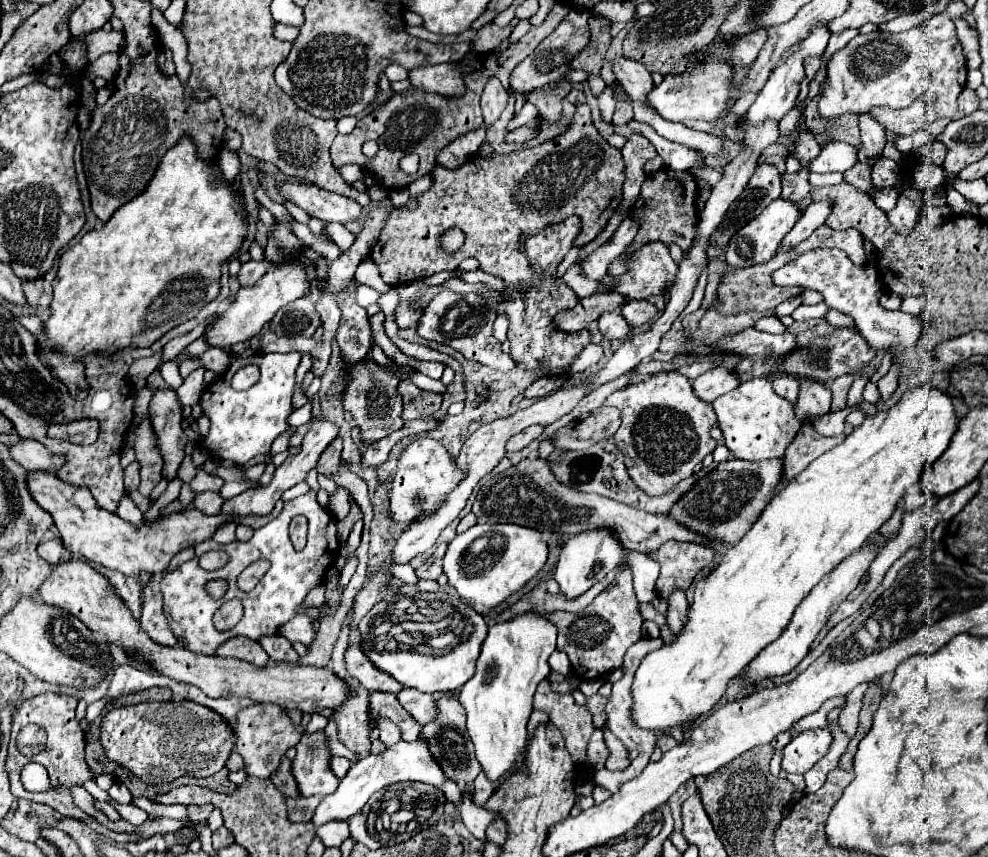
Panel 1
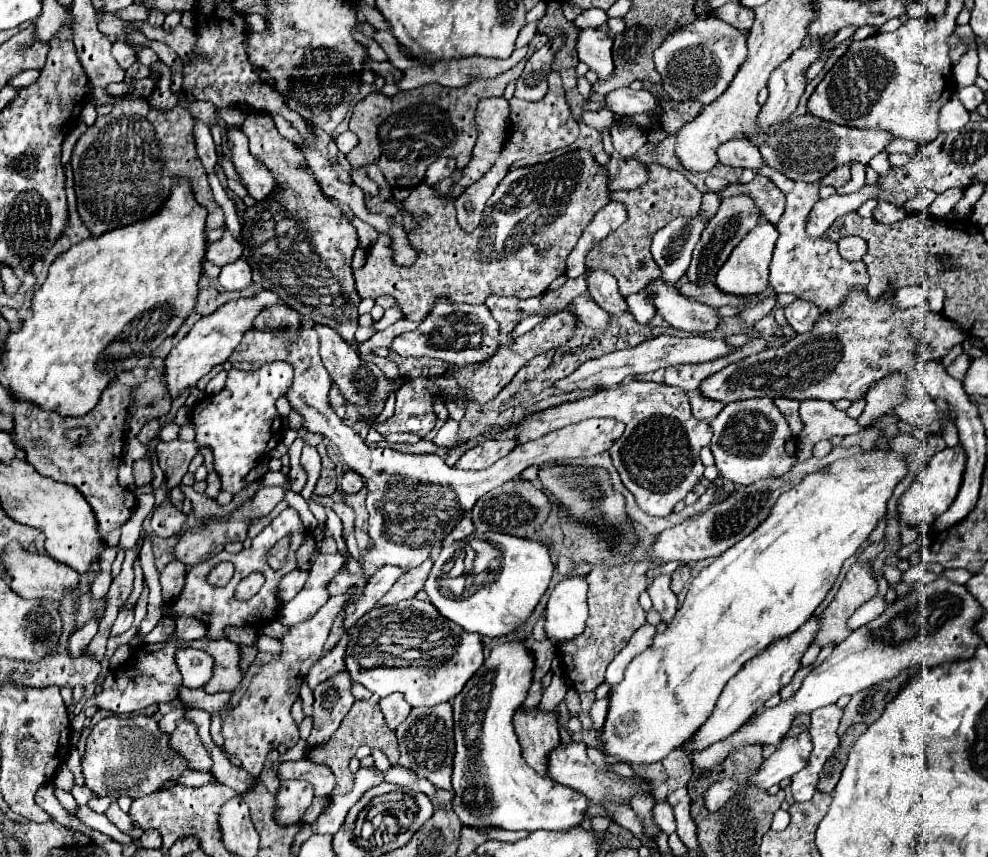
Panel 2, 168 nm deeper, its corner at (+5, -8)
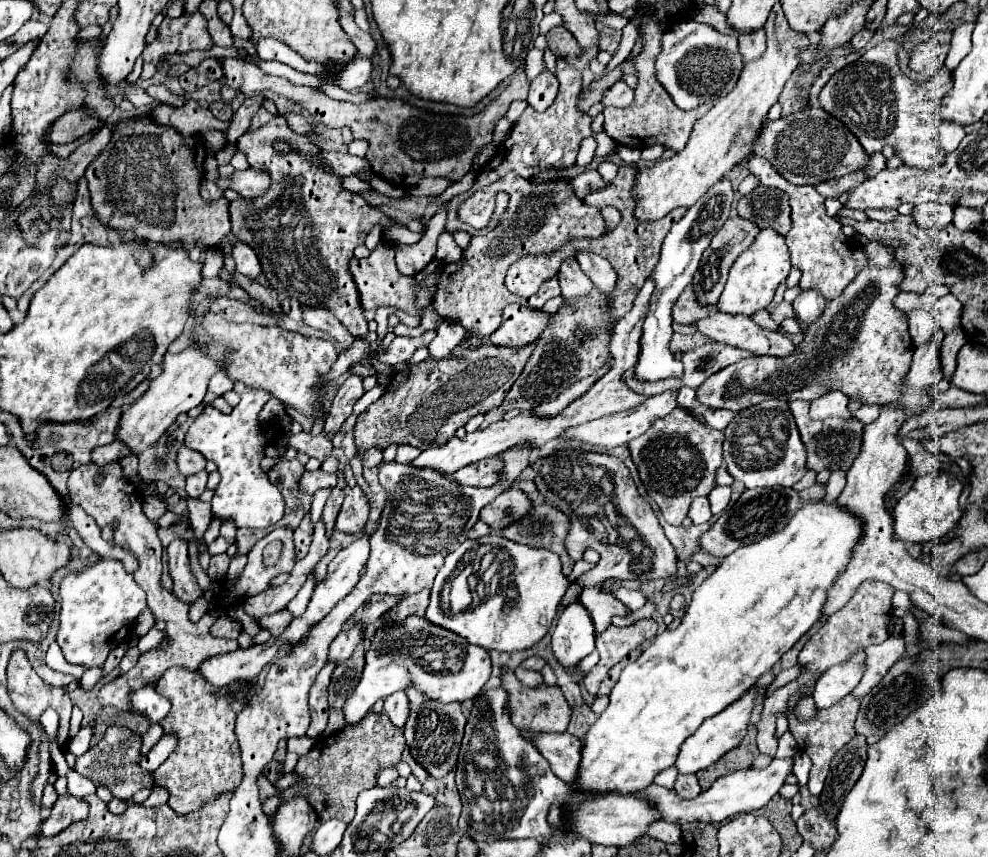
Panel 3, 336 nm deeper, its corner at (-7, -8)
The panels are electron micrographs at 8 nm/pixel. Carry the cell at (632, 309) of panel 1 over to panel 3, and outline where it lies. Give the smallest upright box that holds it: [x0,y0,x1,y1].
[575,253,617,295]

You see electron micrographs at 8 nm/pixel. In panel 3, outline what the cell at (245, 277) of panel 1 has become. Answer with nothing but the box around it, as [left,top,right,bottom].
[231,241,261,279]

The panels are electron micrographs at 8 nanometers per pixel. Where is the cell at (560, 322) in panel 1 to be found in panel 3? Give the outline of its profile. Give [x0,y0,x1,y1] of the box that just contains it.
[357,345,533,457]

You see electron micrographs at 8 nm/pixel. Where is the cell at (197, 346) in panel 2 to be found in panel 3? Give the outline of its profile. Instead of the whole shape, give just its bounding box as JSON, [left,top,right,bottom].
[115,345,219,455]

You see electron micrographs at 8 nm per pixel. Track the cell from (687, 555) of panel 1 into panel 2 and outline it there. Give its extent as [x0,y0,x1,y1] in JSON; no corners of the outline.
[671,565,691,593]

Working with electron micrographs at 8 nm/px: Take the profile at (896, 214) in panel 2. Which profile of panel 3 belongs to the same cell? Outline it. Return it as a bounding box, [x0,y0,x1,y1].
[865,209,897,221]

